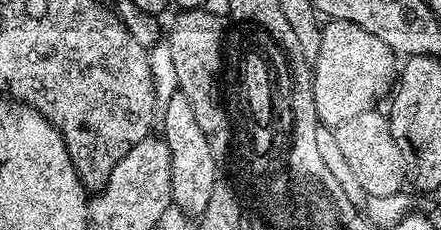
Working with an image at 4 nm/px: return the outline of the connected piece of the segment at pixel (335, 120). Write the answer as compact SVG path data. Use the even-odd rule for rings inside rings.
M343 19L323 22L318 54L312 59L319 124L333 129L348 121L348 117L356 117L356 113L377 108L378 102L391 94L400 74L396 63L394 67L394 59L396 52L393 48L384 45L380 37L368 33L368 29L360 29L360 25Z

